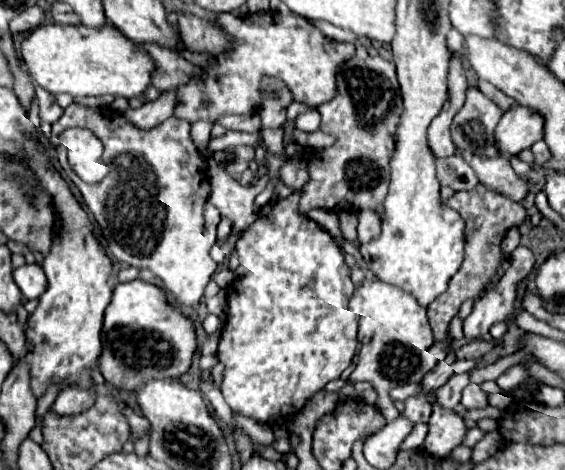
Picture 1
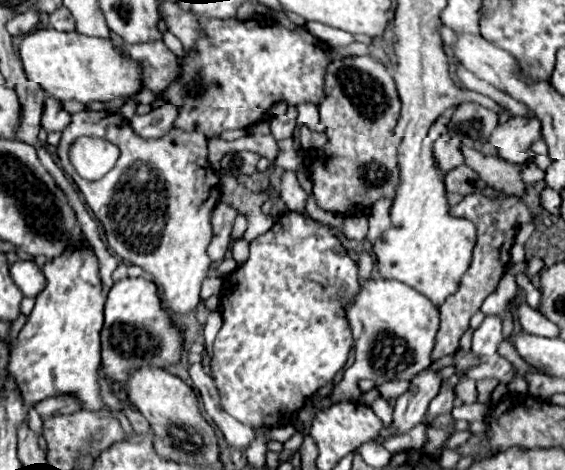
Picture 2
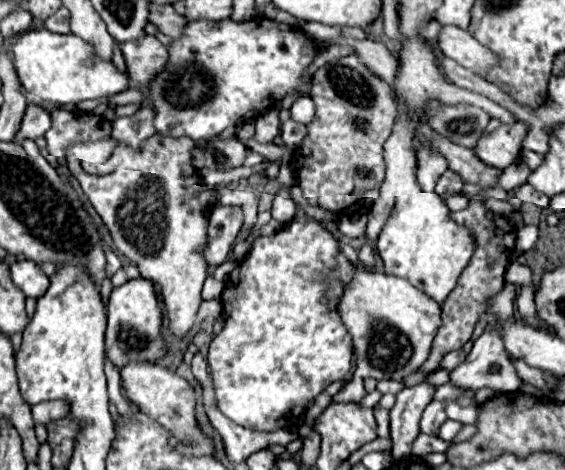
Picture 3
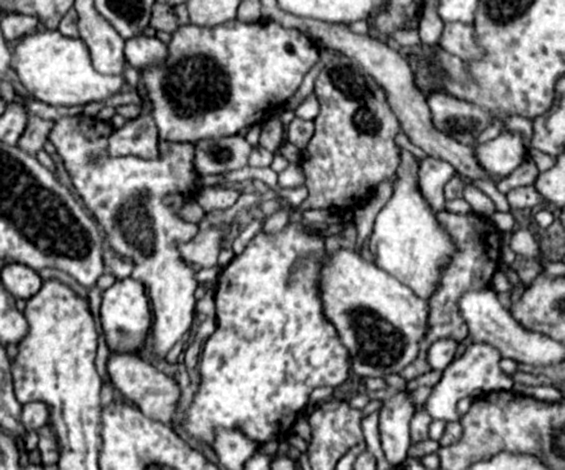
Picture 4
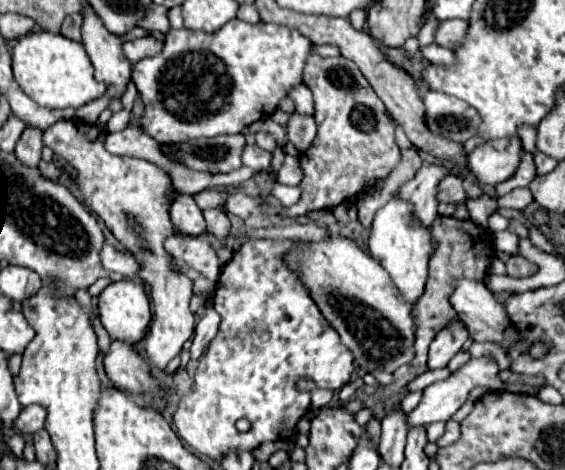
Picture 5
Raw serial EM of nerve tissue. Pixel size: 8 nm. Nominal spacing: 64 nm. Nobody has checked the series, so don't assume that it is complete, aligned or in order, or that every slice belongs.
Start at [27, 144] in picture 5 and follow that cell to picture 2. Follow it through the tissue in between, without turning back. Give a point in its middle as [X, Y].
[56, 118]

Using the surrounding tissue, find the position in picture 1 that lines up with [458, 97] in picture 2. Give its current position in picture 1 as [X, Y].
[457, 93]

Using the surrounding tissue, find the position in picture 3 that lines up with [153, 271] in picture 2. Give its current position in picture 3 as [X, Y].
[156, 272]

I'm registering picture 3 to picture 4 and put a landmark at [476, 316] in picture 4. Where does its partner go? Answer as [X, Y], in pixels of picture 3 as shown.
[484, 317]

